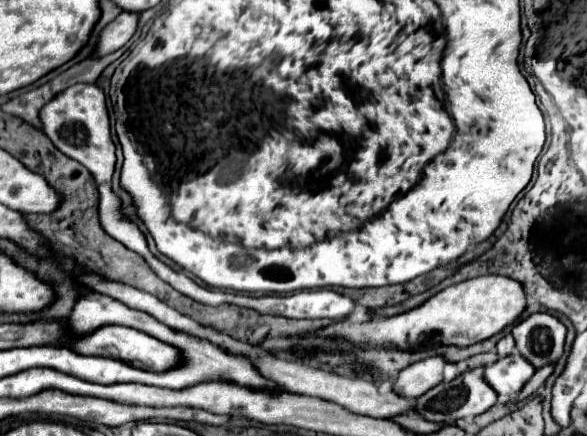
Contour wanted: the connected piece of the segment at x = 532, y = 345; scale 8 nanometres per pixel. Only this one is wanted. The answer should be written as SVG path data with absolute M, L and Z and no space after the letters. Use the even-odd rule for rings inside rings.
M538 312L516 324L512 336L518 352L534 368L542 368L544 364L554 364L564 352L566 326L558 318Z

